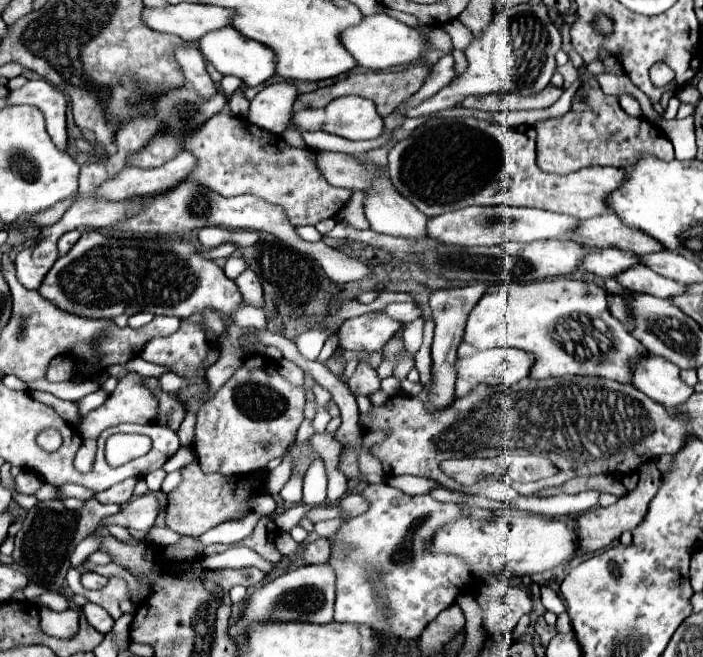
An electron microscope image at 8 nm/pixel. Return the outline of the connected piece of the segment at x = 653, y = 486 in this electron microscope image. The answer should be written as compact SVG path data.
M650 461L648 465L638 469L638 485L634 491L626 493L624 497L620 497L614 505L610 507L596 507L586 511L584 515L578 517L578 527L576 533L580 533L580 553L594 553L606 545L610 545L612 541L616 541L624 531L634 531L642 519L648 513L648 505L654 499L654 495L658 493L660 485L662 485L662 473L658 471L658 467Z

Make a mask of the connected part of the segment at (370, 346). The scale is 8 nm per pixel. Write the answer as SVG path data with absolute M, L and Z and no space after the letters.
M380 311L346 319L340 327L340 347L352 351L380 351L384 343L403 327L398 321L382 317Z

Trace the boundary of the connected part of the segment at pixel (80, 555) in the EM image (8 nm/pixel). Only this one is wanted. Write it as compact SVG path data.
M88 535L88 537L84 537L84 541L81 541L77 547L70 555L70 565L71 567L80 566L94 551L98 551L102 541L100 541L100 537L96 537L96 535Z

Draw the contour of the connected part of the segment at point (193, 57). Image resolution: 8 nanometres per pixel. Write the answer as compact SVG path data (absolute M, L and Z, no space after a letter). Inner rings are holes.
M180 47L176 49L176 61L180 63L186 81L196 89L200 97L216 95L216 85L206 71L206 61L200 57L198 47Z

